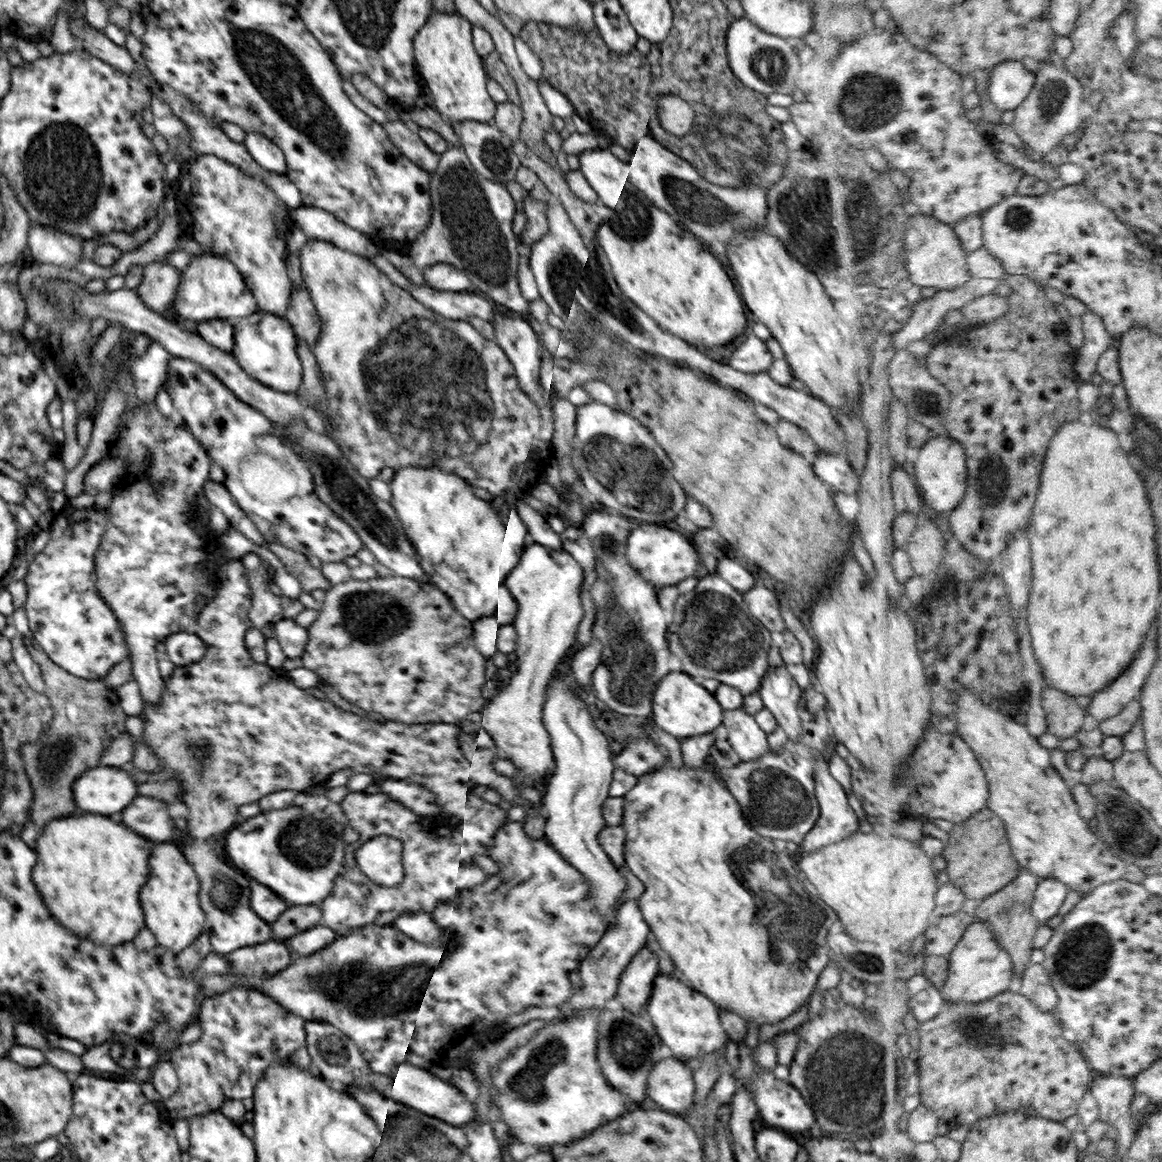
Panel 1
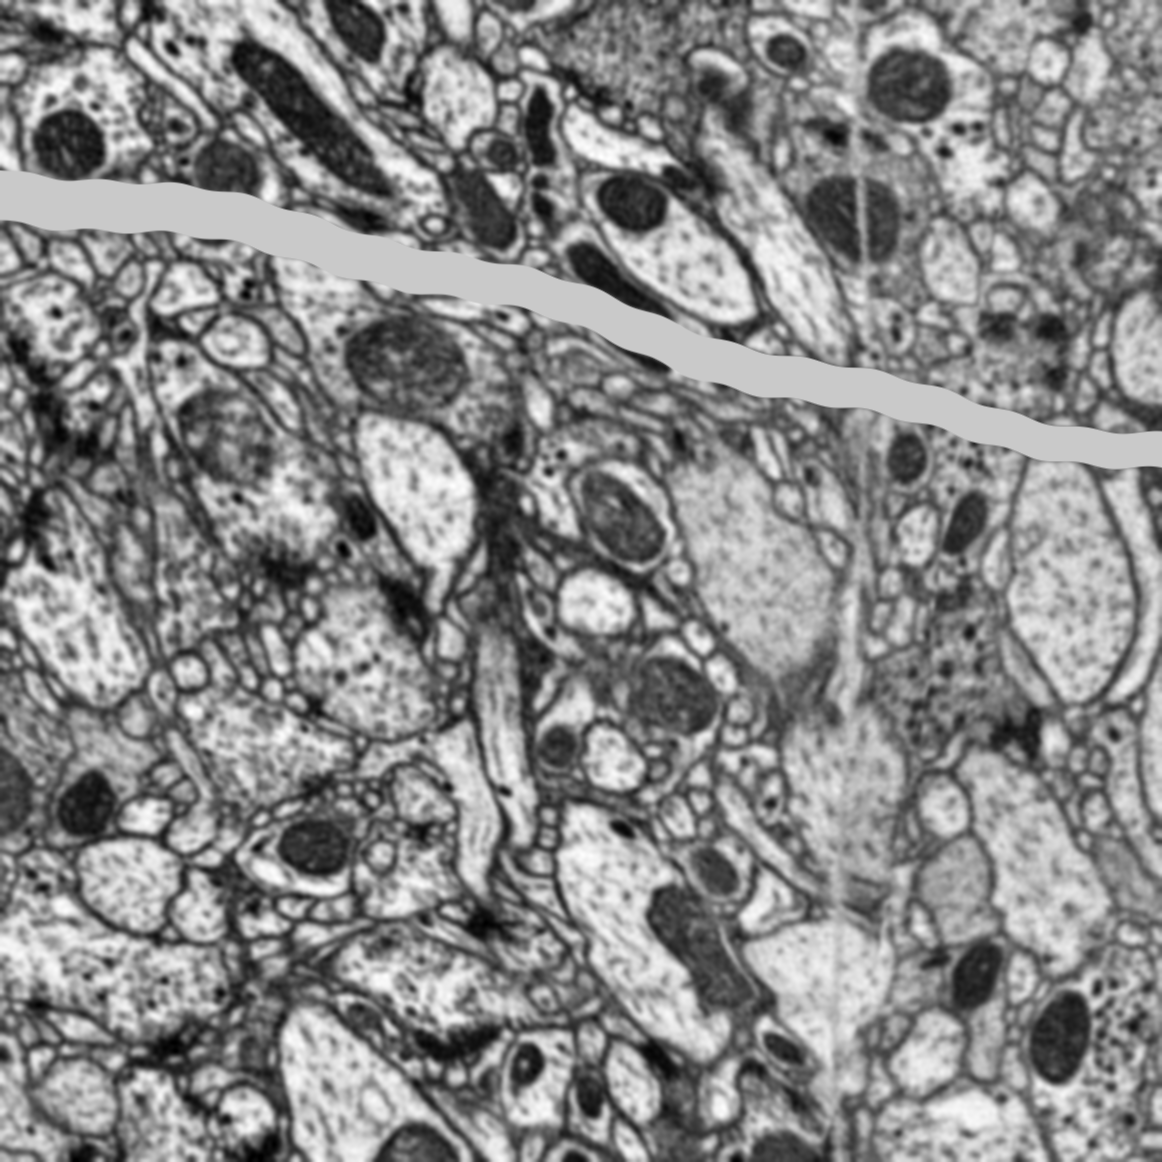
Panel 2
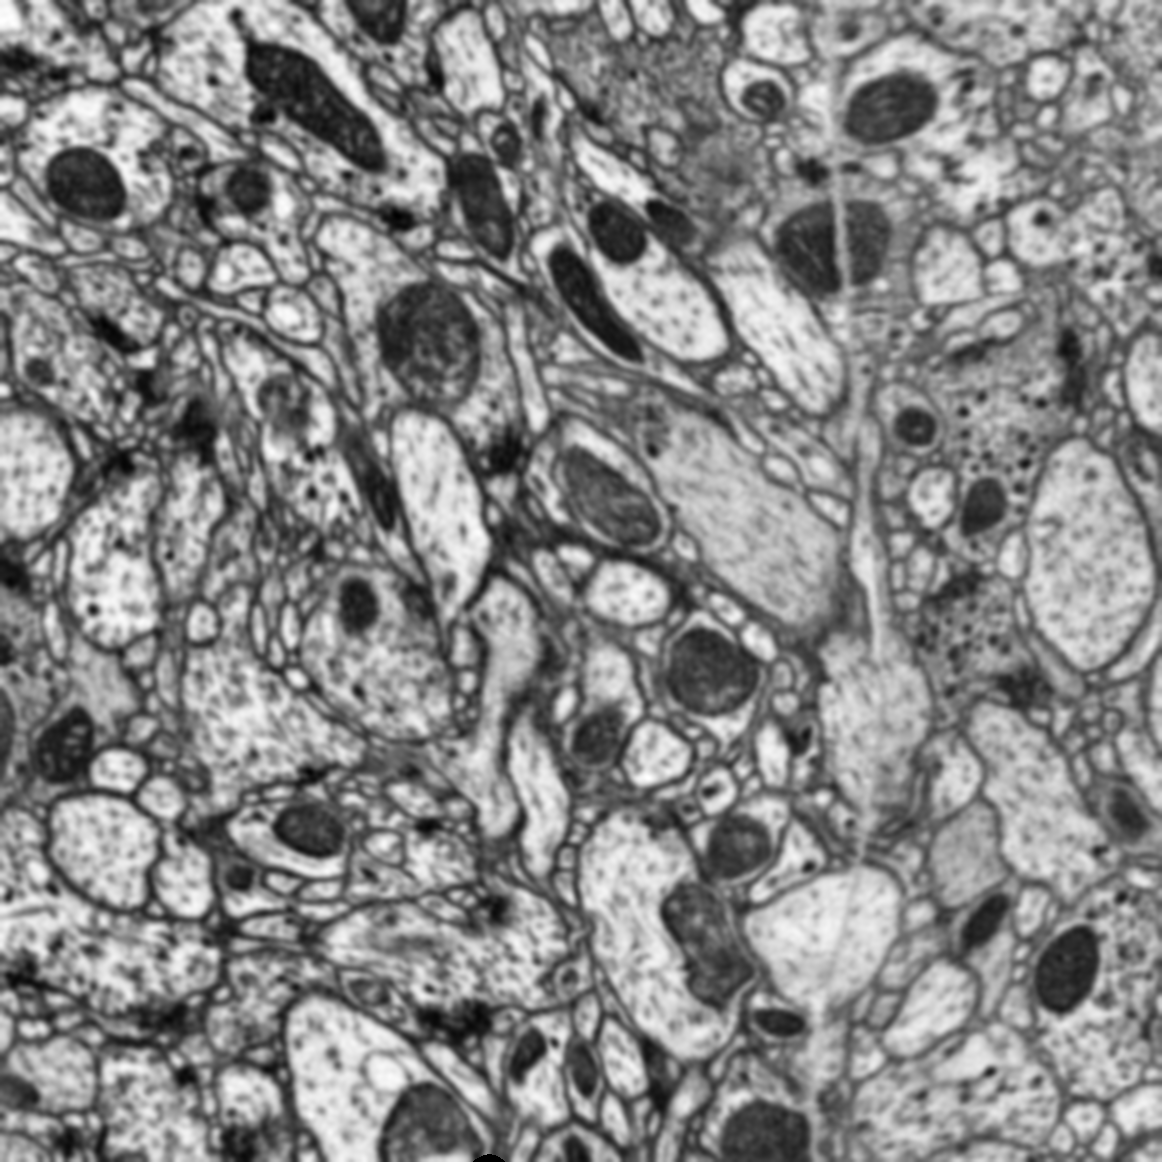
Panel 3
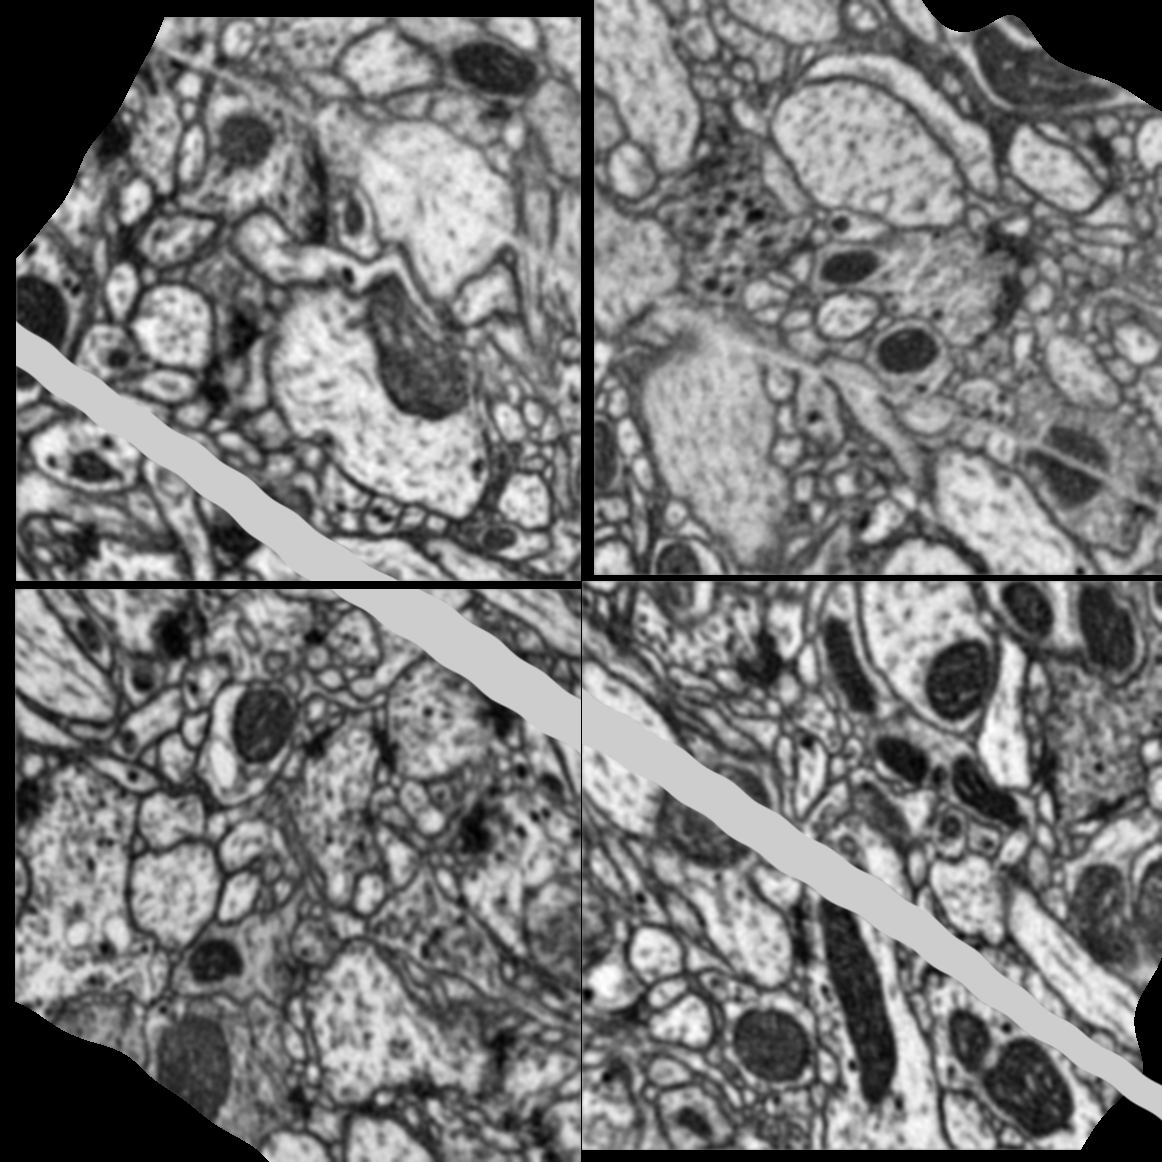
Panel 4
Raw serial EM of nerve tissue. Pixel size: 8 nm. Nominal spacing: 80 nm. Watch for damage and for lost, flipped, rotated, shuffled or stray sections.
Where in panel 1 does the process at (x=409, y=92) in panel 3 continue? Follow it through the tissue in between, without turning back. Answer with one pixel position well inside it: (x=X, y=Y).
(x=425, y=118)

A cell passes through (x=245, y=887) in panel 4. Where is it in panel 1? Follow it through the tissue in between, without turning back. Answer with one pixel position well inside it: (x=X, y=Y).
(x=102, y=792)

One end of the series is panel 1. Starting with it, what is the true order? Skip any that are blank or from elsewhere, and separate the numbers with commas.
1, 3, 2, 4

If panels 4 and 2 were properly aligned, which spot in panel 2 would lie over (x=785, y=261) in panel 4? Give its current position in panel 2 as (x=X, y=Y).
(x=945, y=596)

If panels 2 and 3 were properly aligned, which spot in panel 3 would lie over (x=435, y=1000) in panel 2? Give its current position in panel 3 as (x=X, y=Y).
(x=443, y=976)

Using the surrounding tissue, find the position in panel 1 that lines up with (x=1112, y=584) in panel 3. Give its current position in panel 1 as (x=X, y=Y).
(x=1112, y=589)

